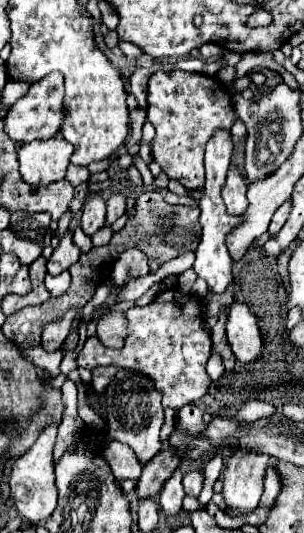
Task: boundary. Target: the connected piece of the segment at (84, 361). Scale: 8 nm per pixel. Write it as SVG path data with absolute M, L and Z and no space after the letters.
M173 288L159 294L143 308L127 310L127 320L131 336L127 338L123 350L111 350L97 338L87 338L77 364L87 370L107 364L131 366L131 370L143 370L143 374L151 374L151 378L155 378L155 386L163 390L165 408L179 410L187 404L199 402L211 386L211 378L205 370L205 364L211 356L211 336L205 330L203 310L197 298Z

